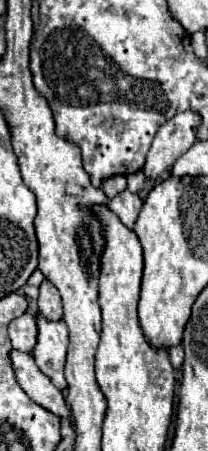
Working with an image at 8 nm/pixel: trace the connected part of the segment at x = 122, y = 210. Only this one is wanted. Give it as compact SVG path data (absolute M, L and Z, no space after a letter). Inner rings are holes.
M123 190L121 194L117 194L111 202L109 202L109 210L113 214L117 214L117 218L127 226L127 228L133 228L137 216L139 216L139 210L143 206L143 200L129 192L129 190Z

